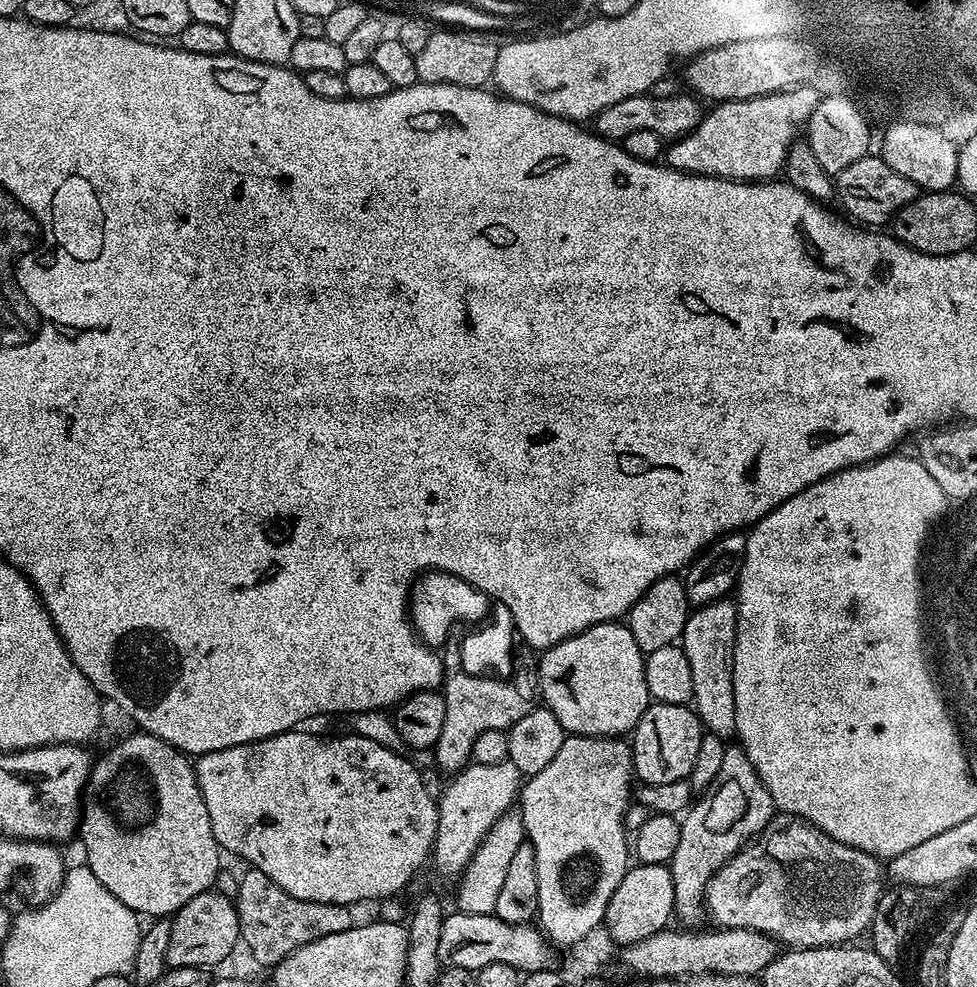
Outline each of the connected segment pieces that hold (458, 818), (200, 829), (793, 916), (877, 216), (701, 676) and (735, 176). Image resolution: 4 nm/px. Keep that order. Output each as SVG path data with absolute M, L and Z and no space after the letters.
M510 762L482 766L469 763L451 777L452 780L438 796L436 809L436 843L430 857L431 867L436 867L440 876L459 877L472 860L484 835L494 822L517 803L522 787L518 766Z
M143 730L133 731L133 736L112 744L100 757L95 757L88 783L84 785L82 797L82 811L78 817L78 836L84 839L84 860L83 863L92 871L94 878L118 898L126 907L144 918L168 918L177 912L190 898L198 898L198 894L209 891L213 887L216 875L220 872L219 858L222 849L216 843L214 830L210 822L210 814L206 810L206 802L200 793L200 787L196 782L194 764L185 753L179 752L174 746L170 746L165 740L151 736Z
M776 814L773 815L772 820L761 830L760 835L752 843L744 845L738 854L730 857L710 878L710 882L704 891L704 902L707 915L709 917L712 915L712 920L716 923L713 925L719 926L721 929L745 928L746 930L761 932L762 934L771 936L773 940L792 950L797 948L835 948L847 945L849 942L855 941L852 940L855 936L862 935L863 937L869 931L872 919L875 916L876 907L881 898L881 893L885 891L885 888L886 872L877 857L870 855L869 852L851 848L834 838L830 838L822 830L818 830L814 825L808 824L805 820L800 820L796 816Z
M879 154L858 158L858 162L846 166L846 170L835 173L834 183L835 199L840 200L841 206L845 208L843 211L853 221L864 226L887 225L896 213L901 212L910 202L914 202L918 195L916 184L910 182L910 178L902 178L898 170L890 170L890 166L886 166L883 156Z
M731 599L715 600L695 609L689 615L682 647L686 662L690 662L690 674L694 677L691 703L700 717L701 725L711 735L731 737L736 731L734 714L734 642L736 641L736 606Z
M812 86L787 88L785 92L775 92L769 96L746 98L745 100L725 100L703 113L685 136L671 141L666 148L666 163L679 172L692 172L695 176L717 176L723 180L743 180L745 182L767 182L777 179L785 171L788 151L797 142L802 129L812 117L812 111L821 100Z

